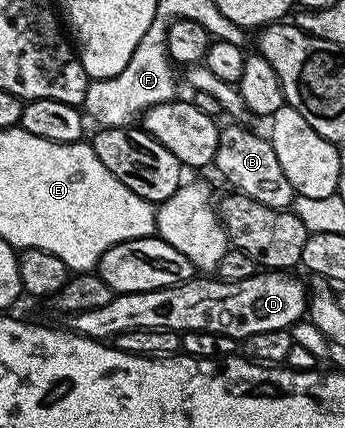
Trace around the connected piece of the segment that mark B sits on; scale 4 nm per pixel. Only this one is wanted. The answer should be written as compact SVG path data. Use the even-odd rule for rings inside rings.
M229 123L221 129L217 140L217 150L212 163L214 170L225 176L225 181L236 192L247 195L251 199L259 199L259 203L267 203L267 207L276 209L290 208L295 201L291 183L287 183L287 175L283 175L283 166L275 155L275 147L268 136L252 133L244 124Z

